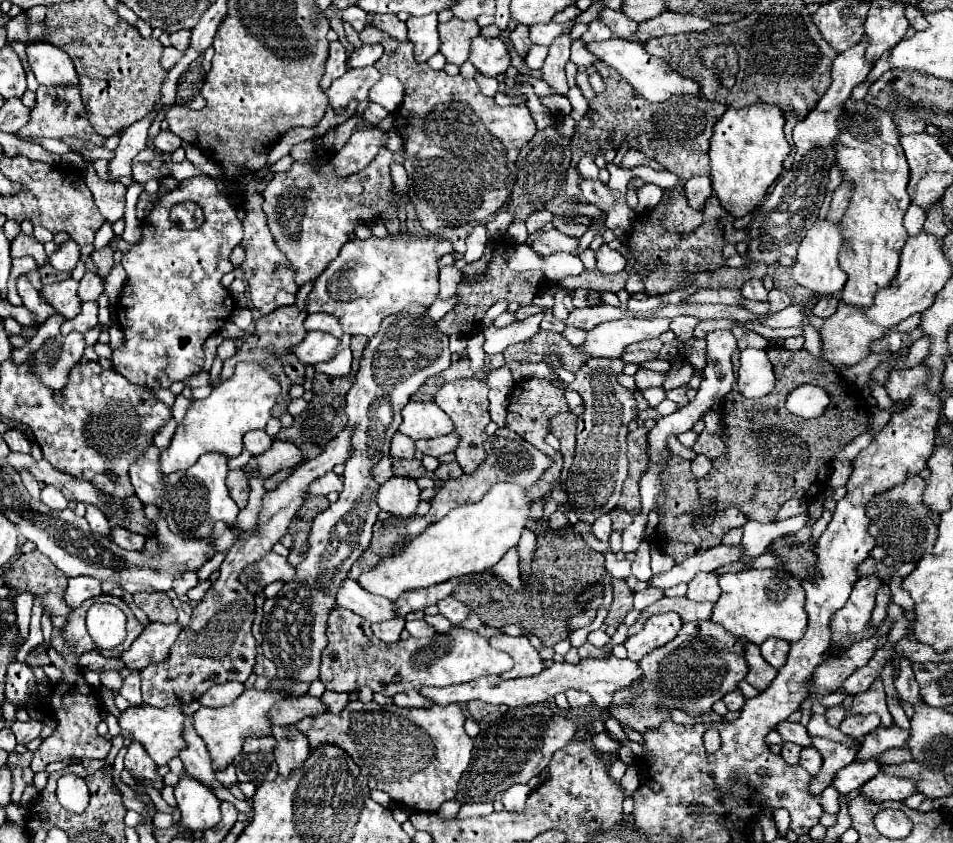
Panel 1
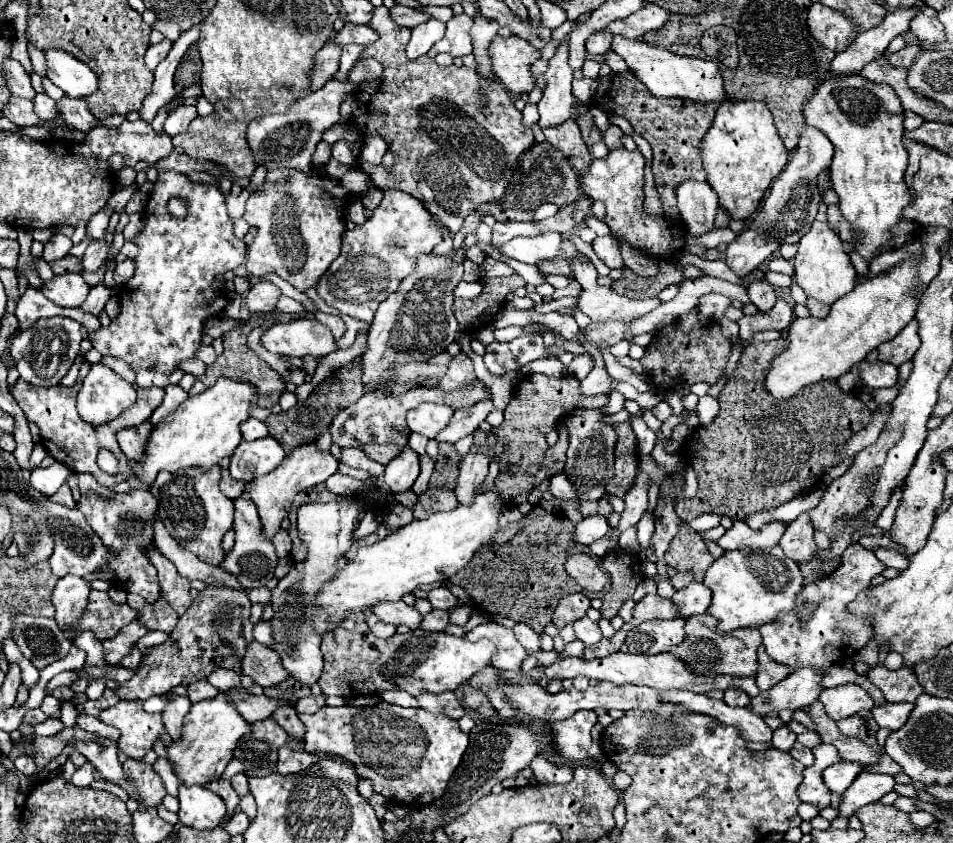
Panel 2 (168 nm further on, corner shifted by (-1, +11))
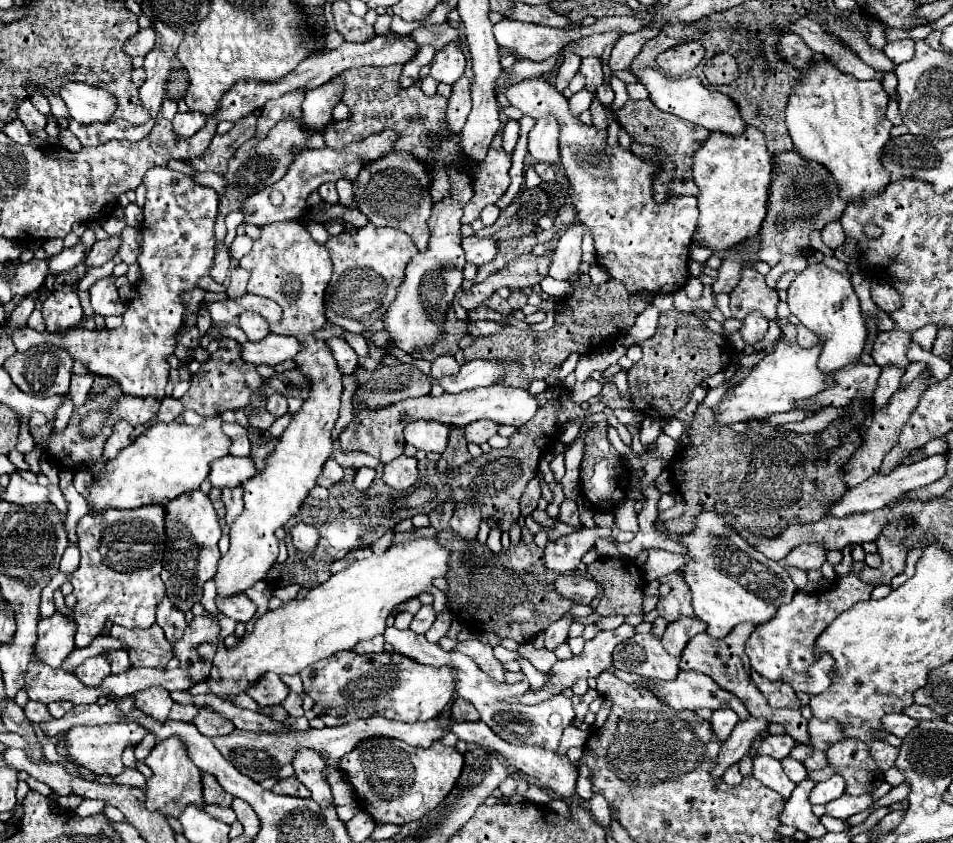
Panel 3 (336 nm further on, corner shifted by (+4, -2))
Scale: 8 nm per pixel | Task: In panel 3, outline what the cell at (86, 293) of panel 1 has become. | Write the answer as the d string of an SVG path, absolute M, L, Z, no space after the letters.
M115 235L115 237L107 237L103 241L97 241L85 261L87 267L101 267L105 265L109 259L113 259L117 255L121 247L121 235Z

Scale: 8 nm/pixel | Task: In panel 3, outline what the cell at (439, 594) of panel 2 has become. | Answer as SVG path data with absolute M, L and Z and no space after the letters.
M423 605L423 607L419 609L419 613L413 617L409 629L415 631L415 633L419 633L419 635L425 635L425 633L429 631L429 627L433 625L435 617L437 617L437 613L435 613L433 605Z

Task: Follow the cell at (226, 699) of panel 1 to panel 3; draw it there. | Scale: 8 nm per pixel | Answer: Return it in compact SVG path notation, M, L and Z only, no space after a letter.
M175 703L175 707L171 707L171 719L173 721L193 721L193 717L199 713L197 707L193 705L179 705Z

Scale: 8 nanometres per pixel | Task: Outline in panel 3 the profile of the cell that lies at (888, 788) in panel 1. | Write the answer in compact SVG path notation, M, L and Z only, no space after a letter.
M883 783L877 791L873 791L871 795L861 795L861 797L851 797L851 795L841 795L839 799L831 801L825 805L825 813L829 817L837 817L837 819L849 819L851 815L869 809L879 797L887 795L893 787L889 783Z

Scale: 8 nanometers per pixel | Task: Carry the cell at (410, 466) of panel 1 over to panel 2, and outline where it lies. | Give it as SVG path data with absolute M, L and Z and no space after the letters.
M384 444L384 446L362 446L362 450L368 454L368 458L380 462L380 464L388 464L392 458L396 458L396 454L402 452L400 446L396 444Z

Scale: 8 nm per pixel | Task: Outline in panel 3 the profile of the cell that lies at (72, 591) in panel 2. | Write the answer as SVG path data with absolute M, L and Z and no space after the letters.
M55 613L51 619L39 621L39 639L35 643L35 655L39 661L49 667L61 667L63 659L73 651L77 623L69 621L61 613Z

